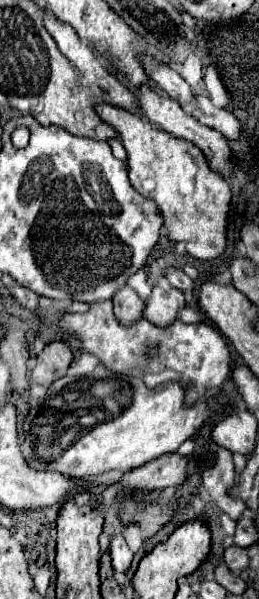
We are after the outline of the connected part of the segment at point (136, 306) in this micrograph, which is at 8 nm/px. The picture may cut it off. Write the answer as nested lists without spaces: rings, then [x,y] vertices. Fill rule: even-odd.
[[[128,285],[118,289],[118,293],[112,297],[112,301],[114,301],[114,315],[122,325],[130,327],[136,323],[136,319],[142,317],[144,301]]]

